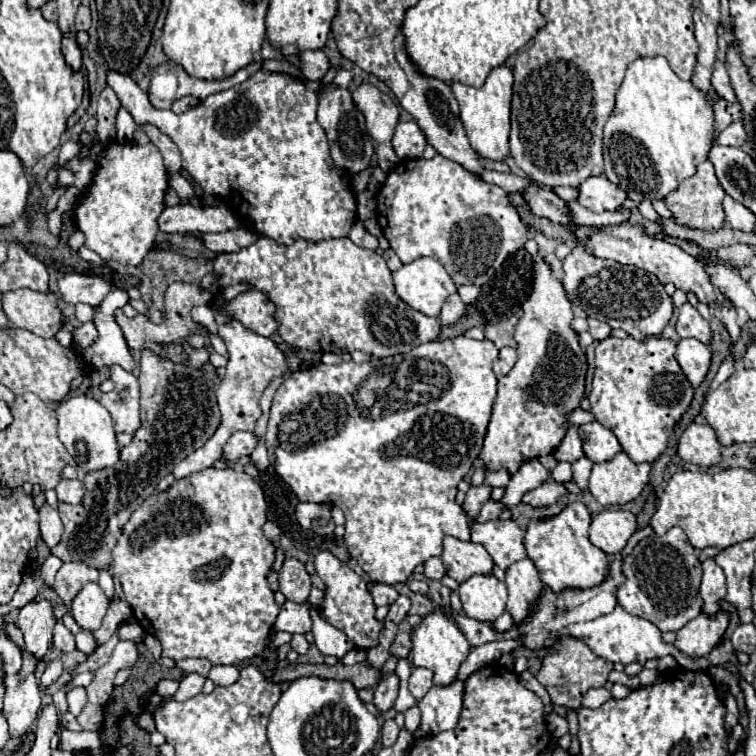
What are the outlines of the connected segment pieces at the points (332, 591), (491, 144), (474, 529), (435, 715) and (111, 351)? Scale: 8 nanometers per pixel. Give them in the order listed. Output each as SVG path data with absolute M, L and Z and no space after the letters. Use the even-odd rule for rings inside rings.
M321 551L313 559L317 575L325 581L327 591L325 591L325 603L321 605L321 617L335 625L337 629L345 631L347 637L353 639L355 647L359 649L369 649L373 643L377 643L377 631L381 631L381 623L375 619L375 605L371 599L371 593L367 591L367 583L363 577L359 577L353 569L349 569L347 563L339 561L335 555L329 551Z
M499 65L491 71L485 85L475 89L463 83L451 85L455 99L461 107L461 121L469 135L471 147L485 159L503 161L511 155L509 151L509 109L511 109L511 93L513 93L513 71L505 65Z
M513 519L489 523L471 521L471 541L481 543L493 557L495 565L503 571L527 557L523 547L523 531Z
M453 681L447 687L431 687L427 695L417 703L421 709L421 725L413 733L415 739L433 737L441 731L455 729L463 703L465 681Z
M113 289L95 311L95 327L99 331L99 339L91 347L83 349L83 359L87 365L99 369L99 367L107 367L109 363L117 363L125 371L135 369L135 361L129 353L129 347L125 345L123 331L119 329L113 317L115 309L125 307L127 303L129 303L127 291Z

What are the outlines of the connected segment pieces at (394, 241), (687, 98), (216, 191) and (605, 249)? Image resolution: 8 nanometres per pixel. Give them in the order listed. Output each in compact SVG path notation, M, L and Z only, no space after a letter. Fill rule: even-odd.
M441 155L433 159L409 159L401 161L385 179L377 193L377 219L383 225L383 235L387 237L391 249L399 255L403 263L411 263L419 257L437 259L455 285L485 285L501 263L523 249L527 241L527 225L521 221L517 209L509 203L509 195L481 179L473 179L459 163L453 163Z
M665 57L637 59L627 67L625 79L617 91L617 107L603 129L603 159L607 179L623 189L629 199L665 199L683 179L695 173L699 163L707 159L713 141L713 107L703 91L673 73Z
M257 71L247 81L213 93L197 107L177 115L169 109L155 109L145 91L129 75L107 73L107 85L117 93L121 105L133 115L137 125L155 125L165 133L183 155L183 169L201 185L205 193L227 197L231 211L245 219L253 231L275 239L279 245L291 245L297 239L311 243L347 237L357 217L357 203L351 189L351 175L337 169L331 155L325 129L317 123L317 95L299 79L287 73Z
M619 223L613 227L577 227L575 235L577 235L577 241L585 243L585 247L589 247L589 253L593 253L597 257L613 259L623 265L635 265L639 269L655 273L663 285L673 283L677 289L681 289L685 293L693 293L699 299L699 303L705 303L709 307L717 305L715 287L713 287L711 277L707 275L705 267L697 259L687 255L681 247L649 237L639 225Z

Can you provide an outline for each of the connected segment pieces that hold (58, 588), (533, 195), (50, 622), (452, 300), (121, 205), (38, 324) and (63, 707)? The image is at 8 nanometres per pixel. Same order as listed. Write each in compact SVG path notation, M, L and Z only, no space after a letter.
M63 563L63 567L55 575L55 593L59 595L59 601L67 607L71 607L73 597L89 583L99 581L99 571L93 571L91 567L85 567L85 563Z
M531 185L527 189L527 193L523 193L523 197L527 199L527 205L531 207L533 215L537 217L547 217L553 223L559 223L563 227L573 225L573 221L567 217L567 207L565 201L559 199L555 193L541 189L539 185Z
M47 599L31 601L23 609L19 609L17 627L25 635L25 667L29 671L37 669L37 661L49 649L49 641L53 637L53 625L57 623L53 615L53 603Z
M457 293L449 295L449 299L443 303L443 309L441 309L441 325L455 325L465 313L465 303L461 301L461 297Z
M111 143L105 157L97 163L97 173L85 197L75 209L77 229L85 233L85 245L103 261L119 261L123 265L139 265L153 249L157 235L157 217L165 209L163 197L169 187L167 169L161 153L153 143Z
M15 289L15 291L7 291L3 293L3 311L7 315L7 319L13 323L13 327L19 329L27 329L39 337L55 337L55 333L59 331L59 323L61 323L61 307L57 301L57 293L53 291L33 291L33 289Z
M67 681L59 691L55 691L55 693L53 693L53 705L57 707L57 711L59 711L59 713L65 713L65 711L67 711L67 699L65 699L67 685L69 685L69 681Z

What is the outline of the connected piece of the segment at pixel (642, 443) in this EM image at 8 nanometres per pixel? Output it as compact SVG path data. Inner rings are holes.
M609 337L597 345L595 377L589 393L591 413L603 427L615 433L623 451L629 455L633 463L653 463L667 449L667 441L675 429L675 423L687 411L691 399L693 399L693 387L685 379L679 363L675 361L675 343L671 339L661 337L639 343L633 337L627 339Z

